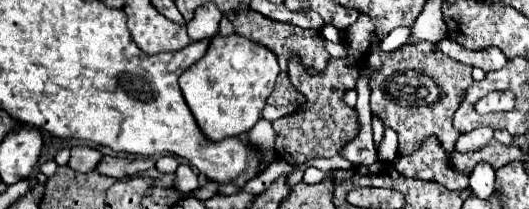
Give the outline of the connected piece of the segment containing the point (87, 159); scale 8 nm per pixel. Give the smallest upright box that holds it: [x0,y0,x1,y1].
[69,145,101,173]

